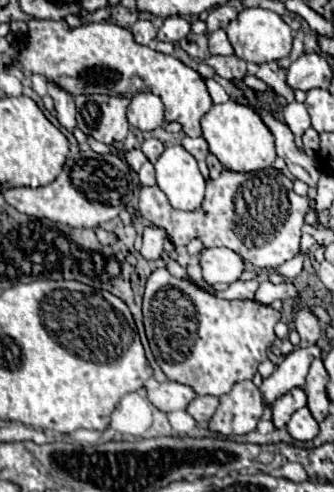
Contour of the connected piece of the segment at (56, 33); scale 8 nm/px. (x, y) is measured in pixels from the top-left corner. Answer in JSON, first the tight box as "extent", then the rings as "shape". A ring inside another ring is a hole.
{"extent":[16,19,214,137],"shape":[[[30,19],[28,33],[18,49],[16,61],[24,71],[42,75],[50,83],[58,83],[70,95],[122,95],[132,97],[140,91],[152,91],[166,107],[166,121],[182,125],[188,137],[200,137],[200,119],[214,105],[200,73],[184,65],[172,55],[164,55],[134,41],[132,33],[116,23],[82,23],[70,29],[64,19],[44,21]]]}

